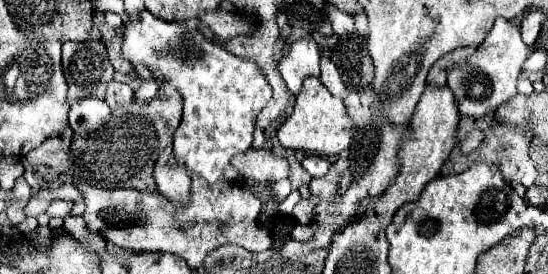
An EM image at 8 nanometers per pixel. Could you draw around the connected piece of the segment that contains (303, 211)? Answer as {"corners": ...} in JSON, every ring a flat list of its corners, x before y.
{"corners":[[301,199,293,209,293,217,301,225,309,225,313,221,313,201,311,199]]}

